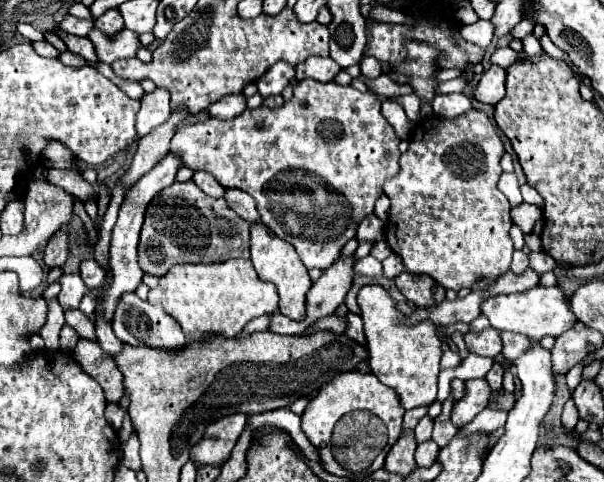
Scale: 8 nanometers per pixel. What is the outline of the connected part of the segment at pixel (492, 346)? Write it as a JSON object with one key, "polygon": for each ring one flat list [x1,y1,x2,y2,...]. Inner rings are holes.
{"polygon":[[487,328,483,332,469,332,463,336,463,340,471,354,489,356,489,358,495,358,497,354,501,354,501,340,495,328]]}

